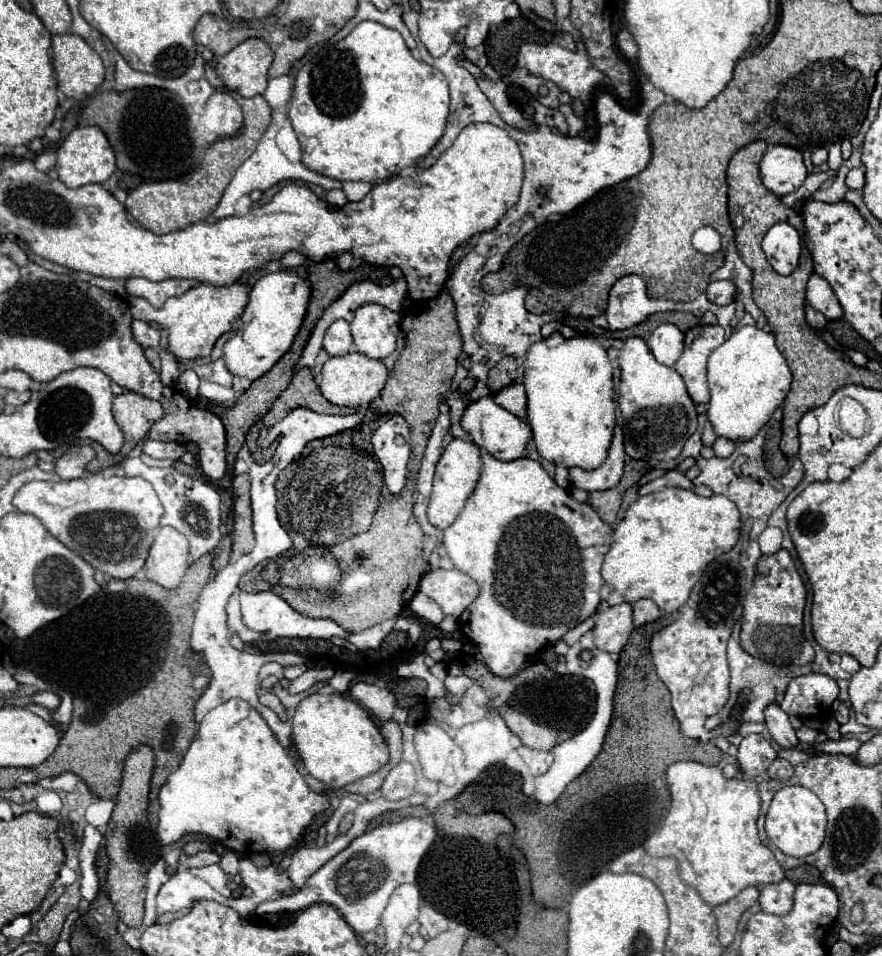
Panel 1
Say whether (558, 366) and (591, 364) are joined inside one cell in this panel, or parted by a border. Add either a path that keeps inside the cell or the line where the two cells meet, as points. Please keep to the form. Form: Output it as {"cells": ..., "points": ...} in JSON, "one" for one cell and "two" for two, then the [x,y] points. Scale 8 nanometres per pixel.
{"cells":"one","points":[[590,356]]}

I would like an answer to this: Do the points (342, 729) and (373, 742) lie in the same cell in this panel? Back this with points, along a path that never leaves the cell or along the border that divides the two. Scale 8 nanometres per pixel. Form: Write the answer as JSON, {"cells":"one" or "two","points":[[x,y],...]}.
{"cells":"one","points":[[357,739]]}

